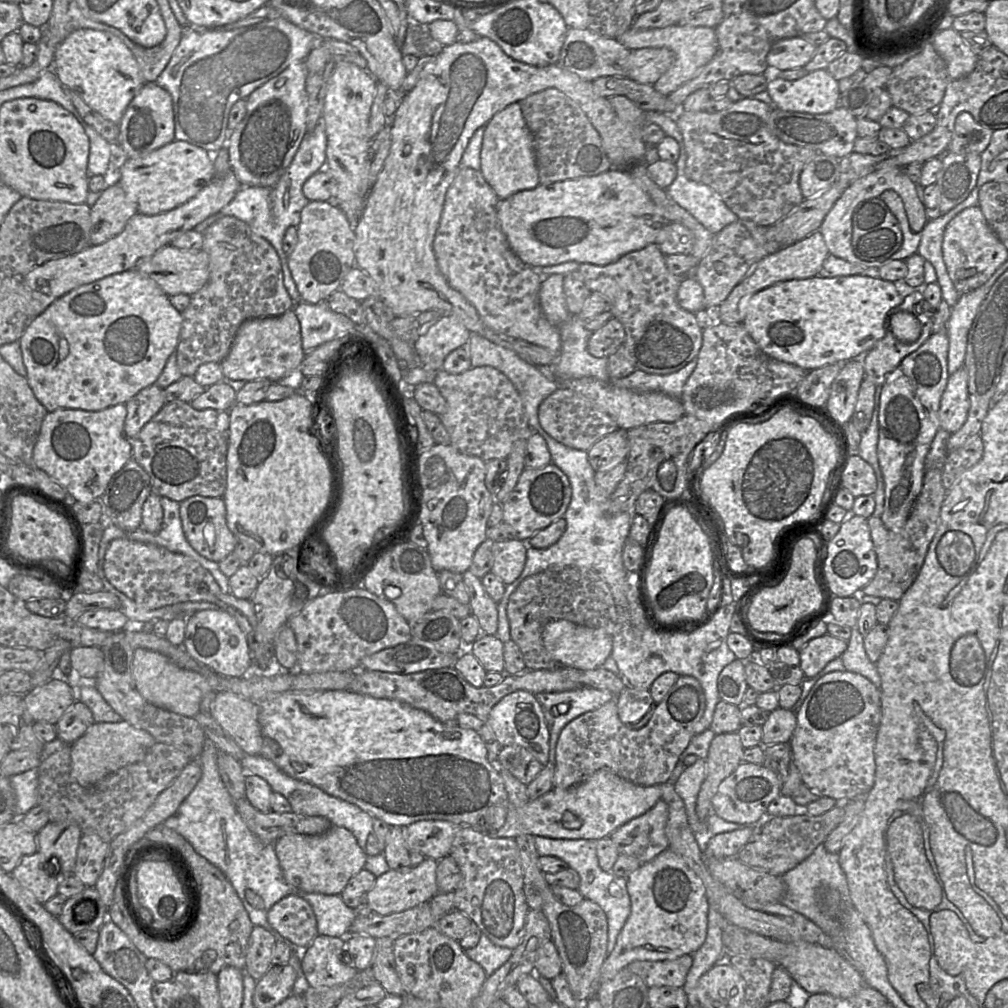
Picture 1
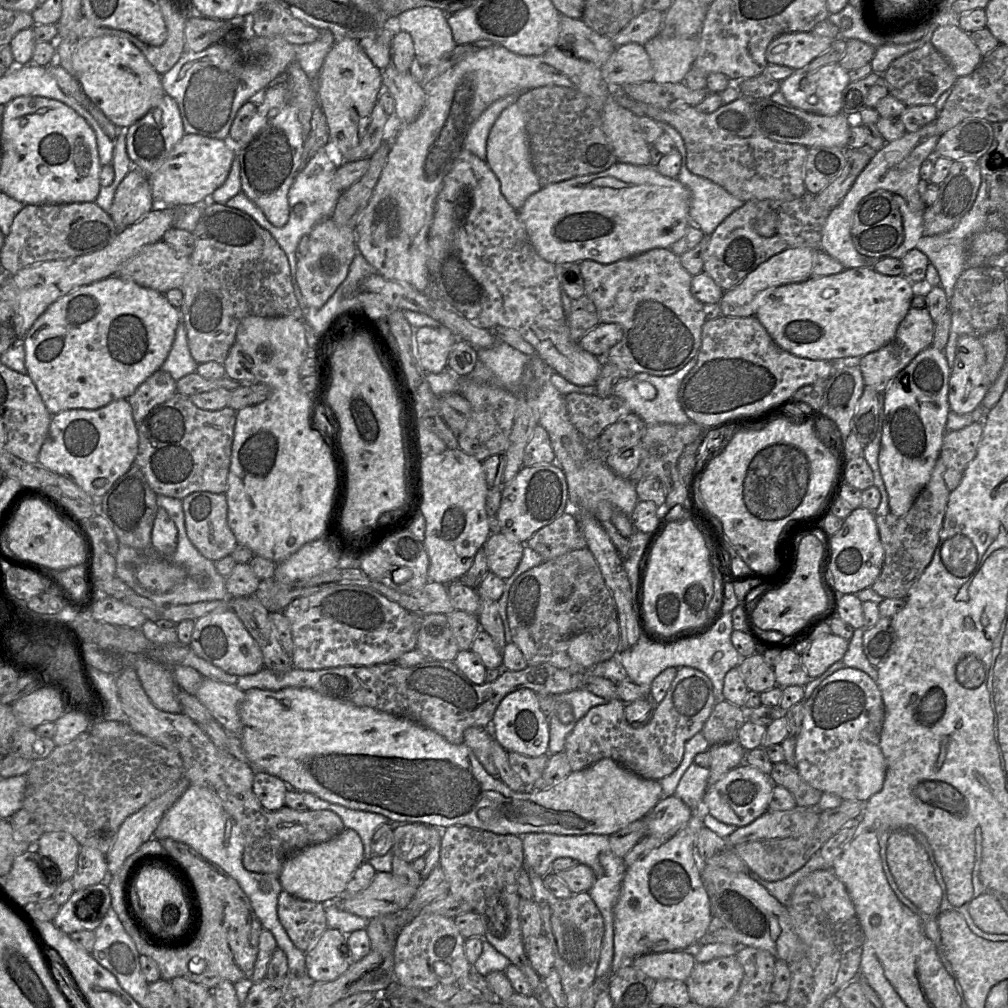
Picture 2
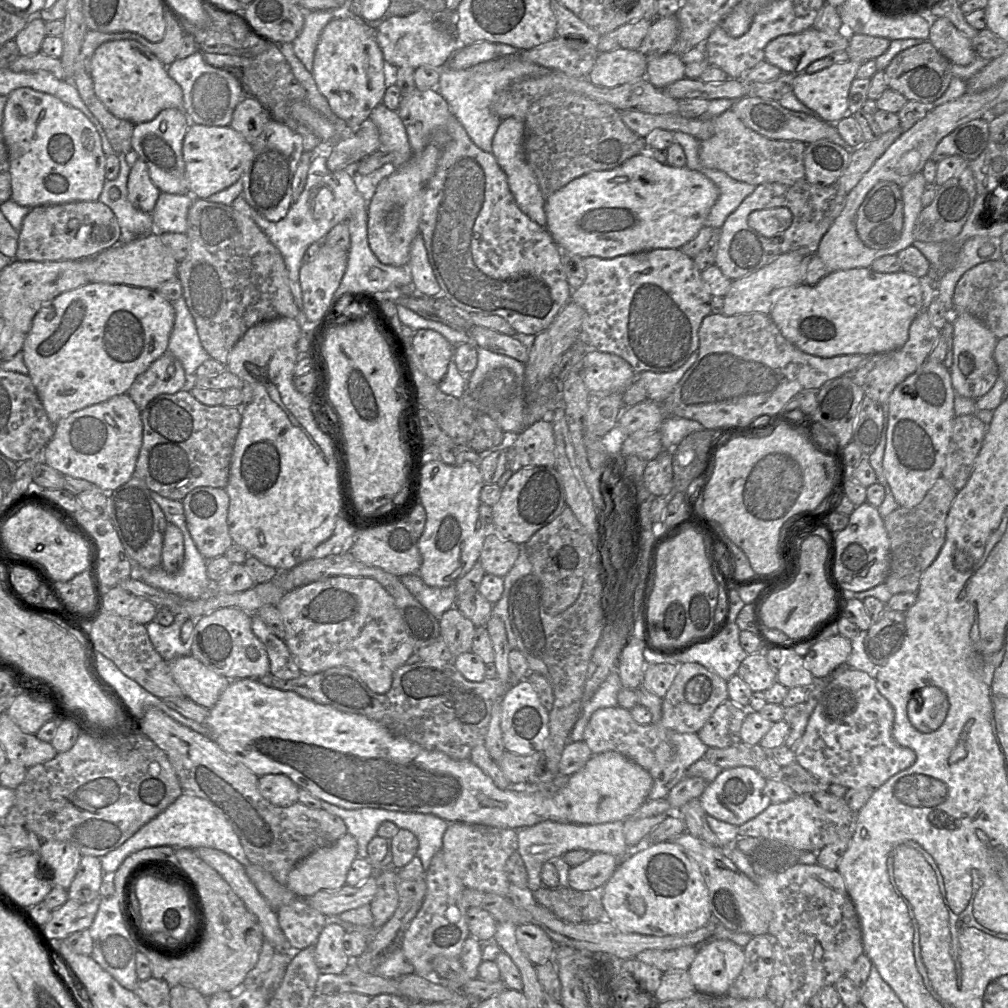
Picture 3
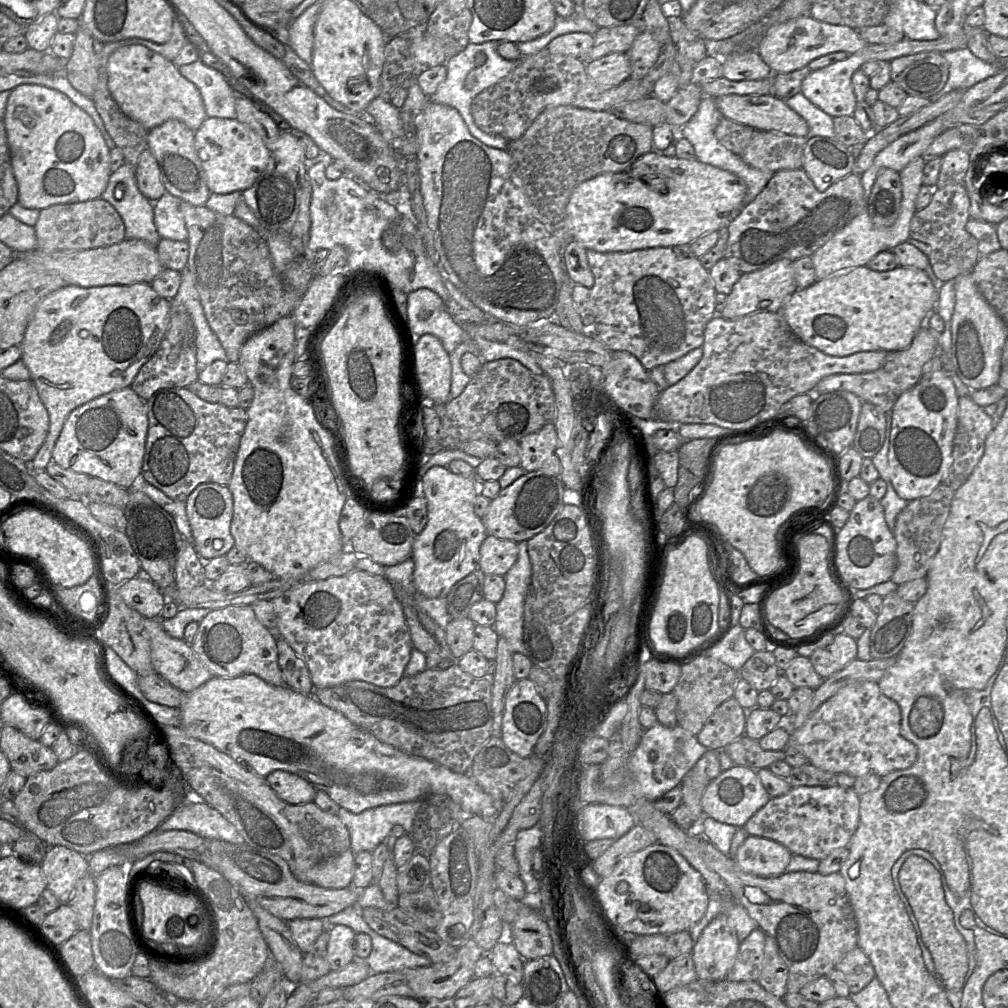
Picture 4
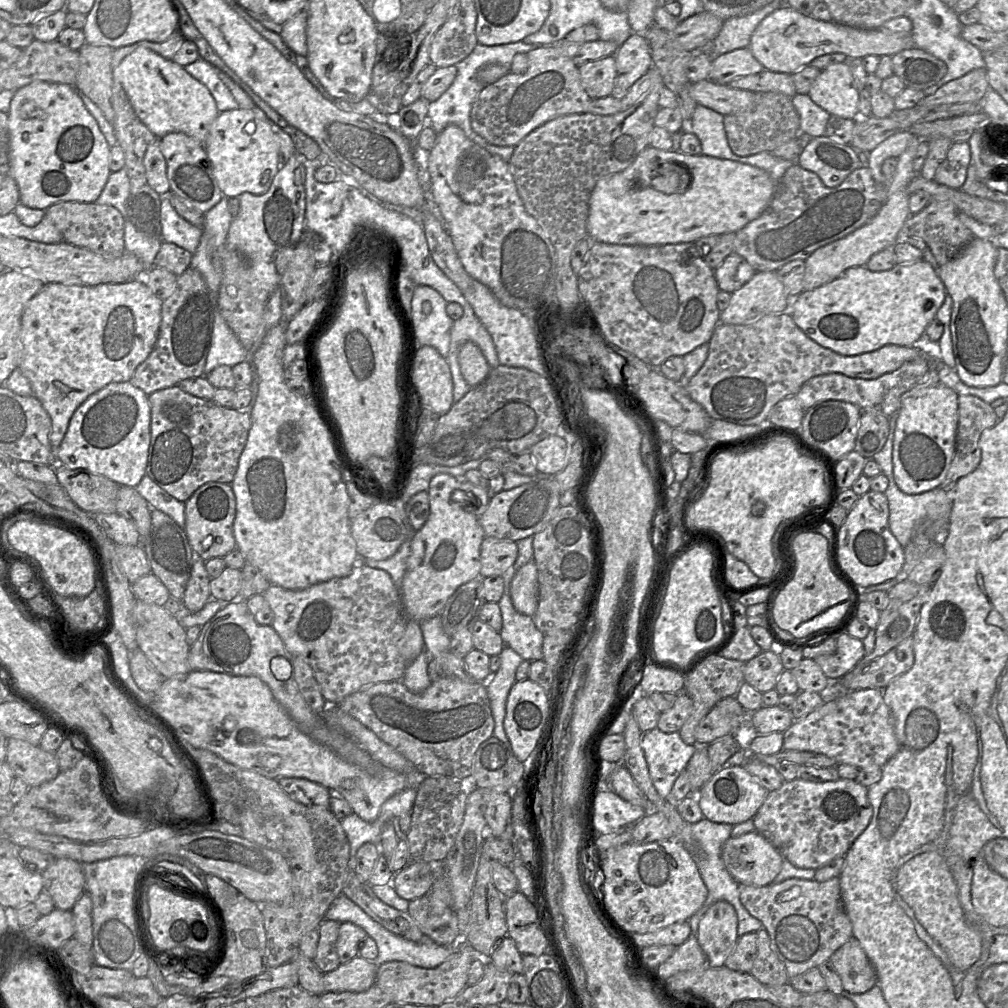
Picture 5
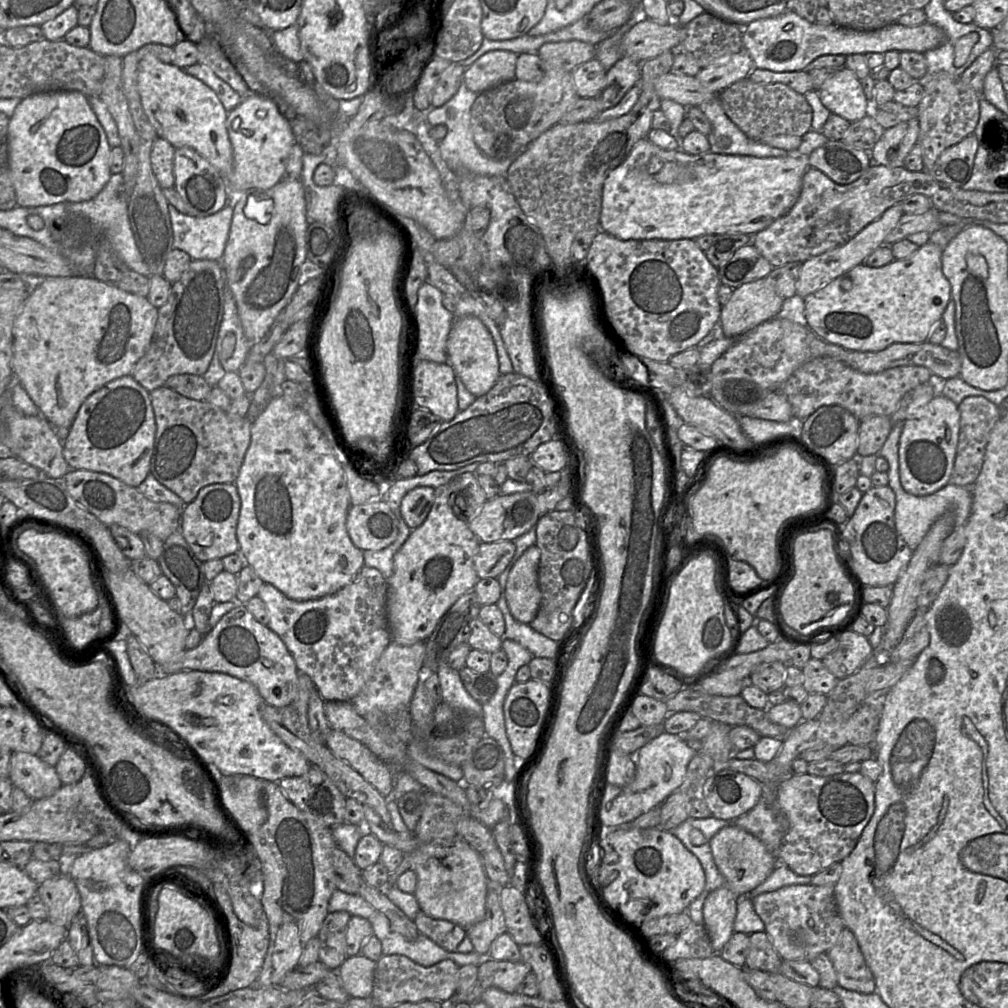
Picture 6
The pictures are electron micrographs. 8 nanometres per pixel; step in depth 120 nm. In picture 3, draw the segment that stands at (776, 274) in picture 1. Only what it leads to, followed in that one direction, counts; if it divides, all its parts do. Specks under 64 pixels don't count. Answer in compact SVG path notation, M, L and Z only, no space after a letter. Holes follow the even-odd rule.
M784 253L762 268L732 280L729 291L724 296L722 313L727 316L744 312L769 313L771 309L771 292L779 288L803 283L803 258L804 256L799 253Z

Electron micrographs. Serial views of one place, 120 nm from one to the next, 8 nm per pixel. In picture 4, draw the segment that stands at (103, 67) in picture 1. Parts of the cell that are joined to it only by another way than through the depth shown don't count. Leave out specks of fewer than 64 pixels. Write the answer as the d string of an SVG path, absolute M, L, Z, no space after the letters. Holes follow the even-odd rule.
M138 44L116 49L108 58L108 90L121 111L147 130L175 119L194 132L207 118L198 88L183 77L173 61Z

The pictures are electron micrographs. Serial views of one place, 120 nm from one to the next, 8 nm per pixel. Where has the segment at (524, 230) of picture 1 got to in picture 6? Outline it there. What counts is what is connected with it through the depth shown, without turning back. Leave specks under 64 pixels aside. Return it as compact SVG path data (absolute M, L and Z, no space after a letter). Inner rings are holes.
M644 138L629 156L605 180L599 227L622 241L697 239L704 235L743 233L755 235L776 219L787 214L799 199L803 176L809 168L808 156L758 158L745 155L724 155L708 152L688 154L681 149L664 150ZM650 162L676 163L691 168L693 179L683 183L662 184L649 173Z

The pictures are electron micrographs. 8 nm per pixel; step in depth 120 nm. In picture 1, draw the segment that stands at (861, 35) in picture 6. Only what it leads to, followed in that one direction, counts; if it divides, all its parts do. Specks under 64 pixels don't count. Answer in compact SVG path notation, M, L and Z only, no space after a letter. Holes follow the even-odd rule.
M802 36L780 39L772 44L766 62L770 71L803 68L812 59L816 48Z

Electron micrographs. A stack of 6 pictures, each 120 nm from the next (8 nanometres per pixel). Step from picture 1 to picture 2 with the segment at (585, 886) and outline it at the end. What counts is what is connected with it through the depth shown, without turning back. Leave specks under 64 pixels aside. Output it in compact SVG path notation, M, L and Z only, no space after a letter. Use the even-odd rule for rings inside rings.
M527 833L519 835L523 845L524 868L544 877L551 871L553 861L558 858L570 857L589 866L595 876L593 886L588 894L599 909L604 924L604 936L600 952L599 964L596 970L596 979L607 982L610 978L611 965L614 952L614 927L613 908L618 900L621 884L626 872L623 858L619 858L612 852L608 835L584 834L584 835L557 835L550 833Z

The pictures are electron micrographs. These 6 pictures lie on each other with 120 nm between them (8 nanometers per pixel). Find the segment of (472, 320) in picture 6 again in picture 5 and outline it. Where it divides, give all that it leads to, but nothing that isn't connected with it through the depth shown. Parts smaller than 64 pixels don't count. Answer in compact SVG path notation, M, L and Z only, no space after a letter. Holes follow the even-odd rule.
M466 342L461 346L458 363L460 372L470 387L484 382L492 369L479 347L472 342Z

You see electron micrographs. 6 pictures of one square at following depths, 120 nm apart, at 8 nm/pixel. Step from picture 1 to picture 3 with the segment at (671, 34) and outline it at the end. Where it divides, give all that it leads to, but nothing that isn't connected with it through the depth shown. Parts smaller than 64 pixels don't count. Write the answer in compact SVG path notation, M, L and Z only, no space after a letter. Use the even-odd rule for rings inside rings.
M668 51L658 56L648 57L646 78L658 89L685 77L681 55Z

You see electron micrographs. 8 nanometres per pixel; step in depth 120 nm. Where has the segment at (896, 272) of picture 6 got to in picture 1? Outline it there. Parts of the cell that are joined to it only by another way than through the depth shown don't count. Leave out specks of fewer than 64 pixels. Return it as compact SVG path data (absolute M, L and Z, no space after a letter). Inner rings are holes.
M862 274L780 281L751 296L743 326L770 357L812 370L837 361L861 360L885 336L887 313L904 298L891 281Z

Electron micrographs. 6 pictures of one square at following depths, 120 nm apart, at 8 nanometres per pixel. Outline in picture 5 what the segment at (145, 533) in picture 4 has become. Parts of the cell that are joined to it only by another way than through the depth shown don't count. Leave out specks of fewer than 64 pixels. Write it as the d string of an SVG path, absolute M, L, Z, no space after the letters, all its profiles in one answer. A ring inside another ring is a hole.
M152 509L150 533L141 538L141 546L149 561L151 573L163 583L171 597L182 601L195 562L195 553L185 531L171 517L157 509Z

